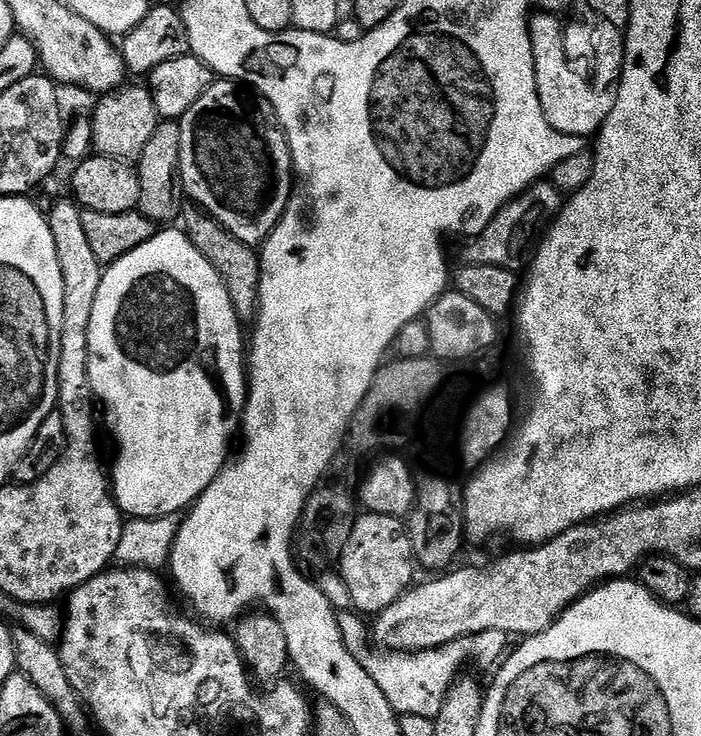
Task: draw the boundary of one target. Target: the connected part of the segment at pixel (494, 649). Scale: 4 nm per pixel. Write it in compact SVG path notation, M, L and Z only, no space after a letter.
M355 611L339 613L338 626L342 634L342 642L346 642L346 650L356 656L366 670L366 674L370 674L370 678L378 682L378 690L386 694L386 702L390 702L390 706L399 717L416 714L418 718L435 720L442 710L442 702L446 702L446 694L465 671L464 664L473 660L480 668L495 669L509 651L510 637L507 632L486 630L477 636L463 636L454 642L444 644L441 648L431 648L425 652L407 653L387 650L371 652L368 649L370 628L364 623L366 623L365 617Z

